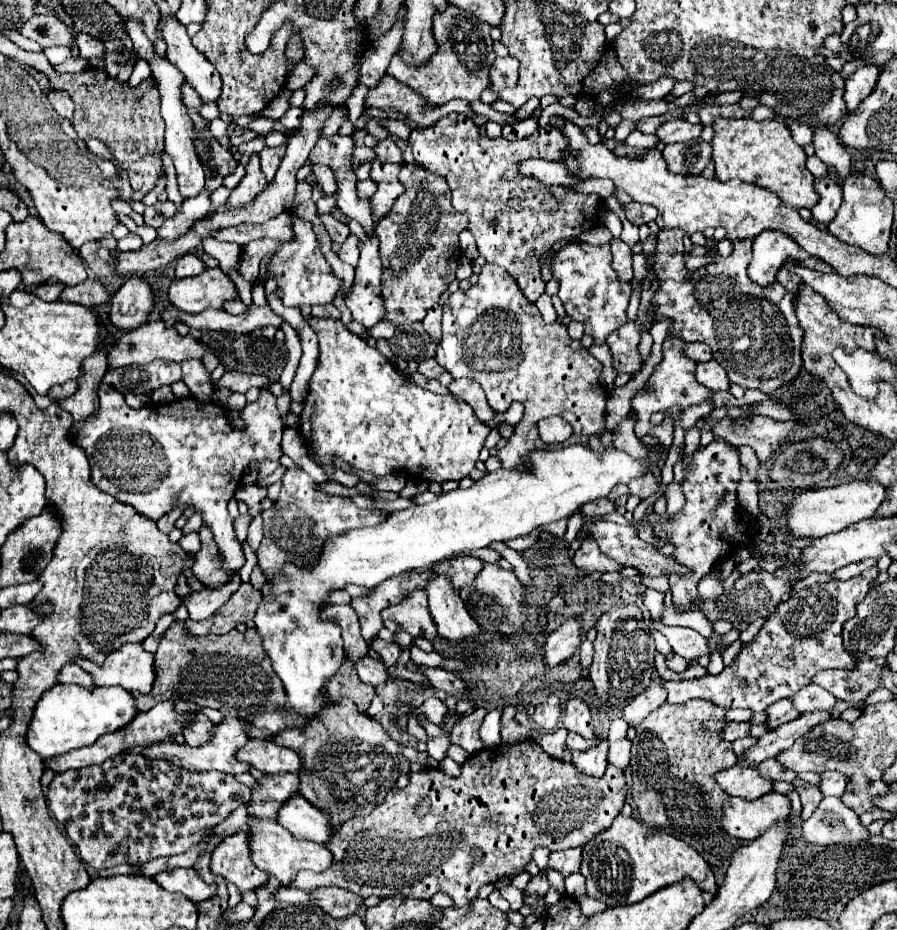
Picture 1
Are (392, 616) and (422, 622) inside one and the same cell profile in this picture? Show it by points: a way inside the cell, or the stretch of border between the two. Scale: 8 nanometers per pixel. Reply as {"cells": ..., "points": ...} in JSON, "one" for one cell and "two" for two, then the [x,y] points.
{"cells":"one","points":[[409,614]]}

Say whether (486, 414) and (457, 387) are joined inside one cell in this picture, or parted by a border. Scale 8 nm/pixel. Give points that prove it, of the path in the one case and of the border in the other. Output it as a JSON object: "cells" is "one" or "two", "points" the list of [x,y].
{"cells":"one","points":[[472,398]]}

